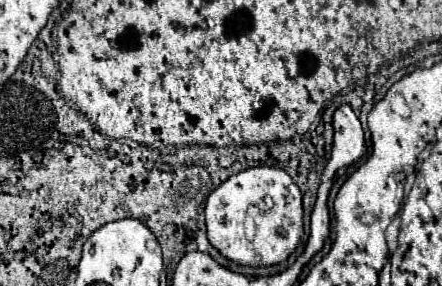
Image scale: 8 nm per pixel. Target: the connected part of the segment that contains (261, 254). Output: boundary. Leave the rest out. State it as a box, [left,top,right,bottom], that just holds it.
[206,167,304,267]

